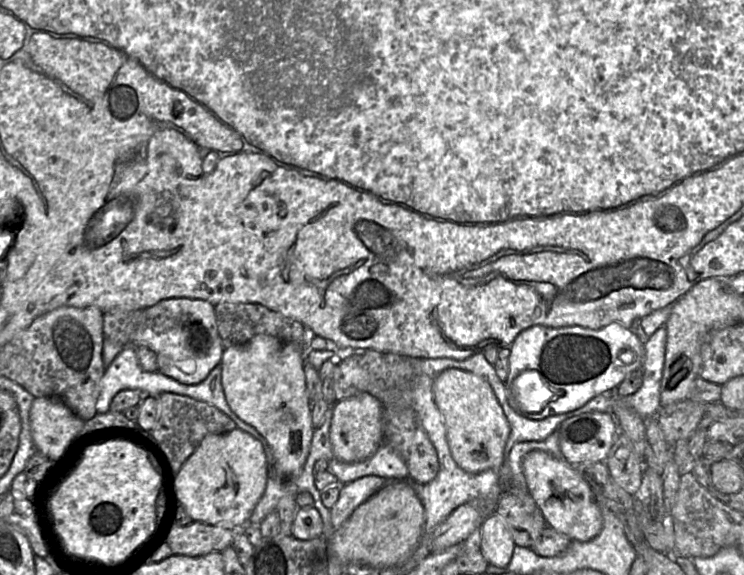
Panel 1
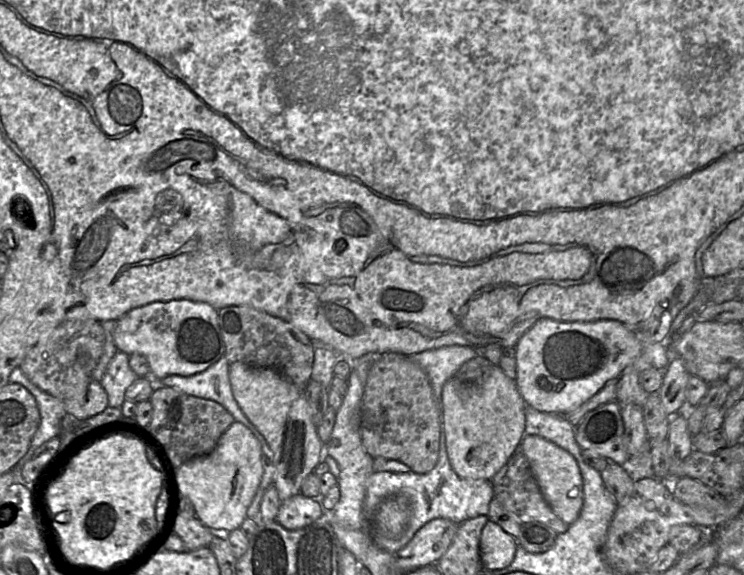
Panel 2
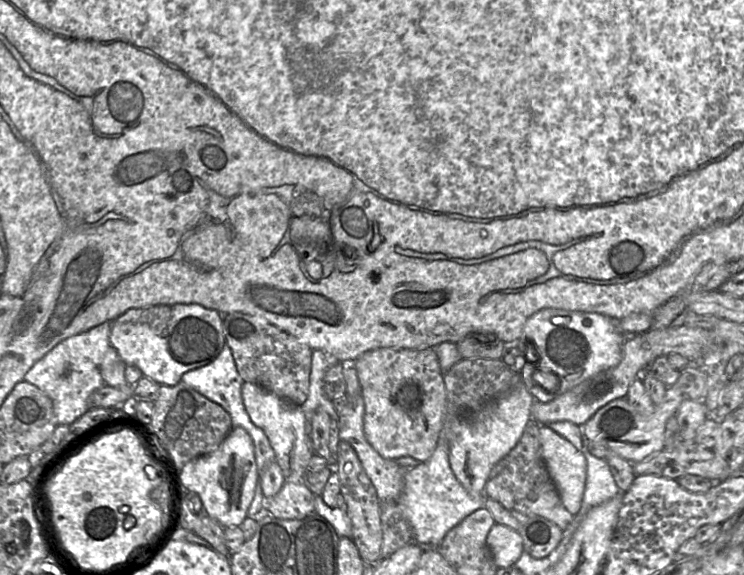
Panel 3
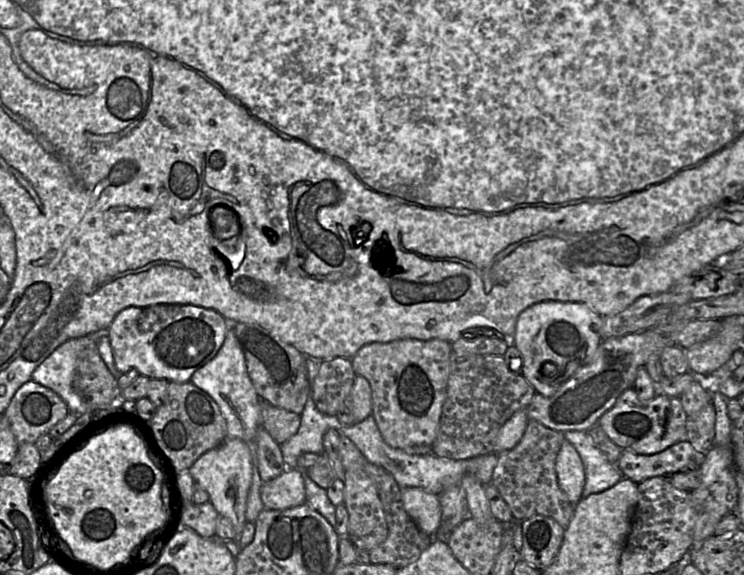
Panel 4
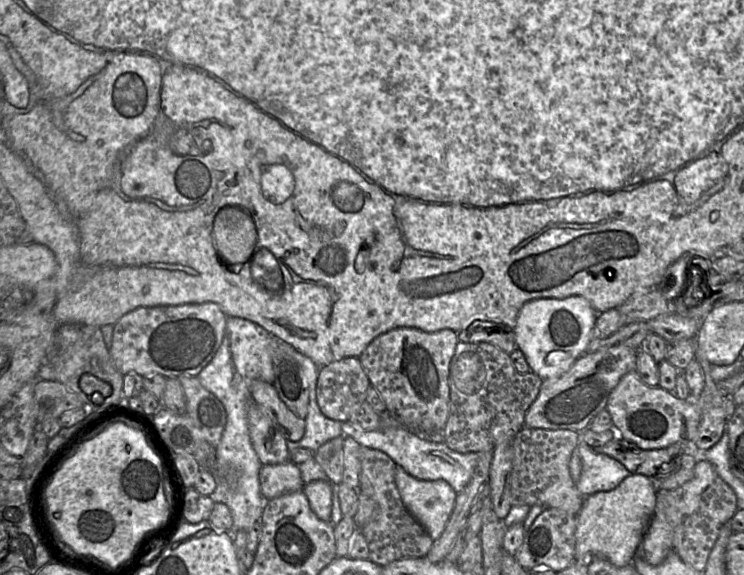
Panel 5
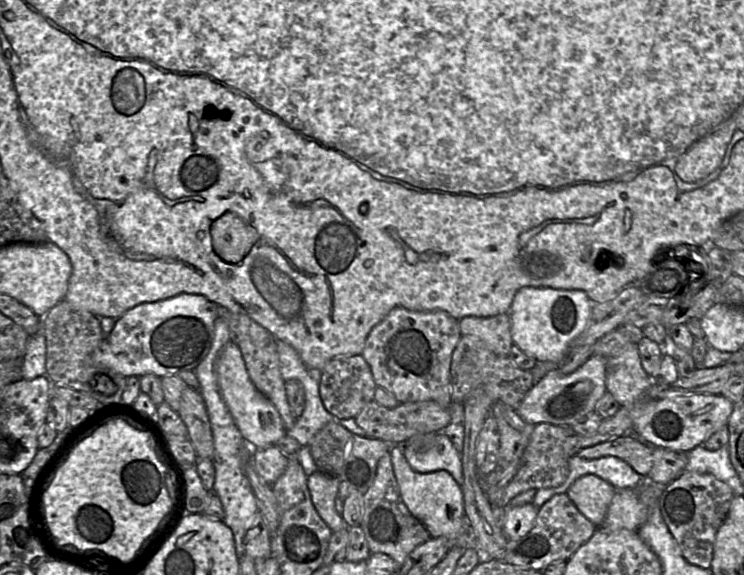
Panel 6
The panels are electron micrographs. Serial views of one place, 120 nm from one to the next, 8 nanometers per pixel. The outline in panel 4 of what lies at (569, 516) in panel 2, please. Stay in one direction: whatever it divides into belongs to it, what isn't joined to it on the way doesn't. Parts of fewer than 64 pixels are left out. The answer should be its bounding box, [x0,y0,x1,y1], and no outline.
[555,438,585,505]

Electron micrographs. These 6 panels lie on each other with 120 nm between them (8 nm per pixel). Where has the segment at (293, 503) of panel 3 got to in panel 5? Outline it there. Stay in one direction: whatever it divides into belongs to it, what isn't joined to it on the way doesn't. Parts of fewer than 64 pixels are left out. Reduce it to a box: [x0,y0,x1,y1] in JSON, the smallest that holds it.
[259,460,305,501]

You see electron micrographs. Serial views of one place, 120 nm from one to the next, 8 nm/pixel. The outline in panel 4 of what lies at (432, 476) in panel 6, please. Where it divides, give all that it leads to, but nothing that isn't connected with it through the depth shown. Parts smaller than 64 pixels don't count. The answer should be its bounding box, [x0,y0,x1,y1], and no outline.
[401,488,441,537]

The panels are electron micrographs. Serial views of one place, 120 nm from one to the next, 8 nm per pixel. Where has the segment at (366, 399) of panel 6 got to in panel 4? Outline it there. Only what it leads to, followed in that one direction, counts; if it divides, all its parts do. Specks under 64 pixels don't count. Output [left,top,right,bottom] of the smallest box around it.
[311,358,355,416]

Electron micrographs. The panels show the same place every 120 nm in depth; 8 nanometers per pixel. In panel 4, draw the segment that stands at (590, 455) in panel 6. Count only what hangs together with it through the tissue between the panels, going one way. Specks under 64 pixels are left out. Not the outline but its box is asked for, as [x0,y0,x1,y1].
[617,440,706,483]

